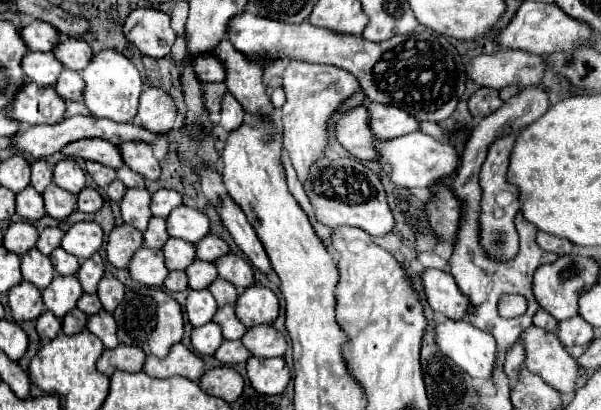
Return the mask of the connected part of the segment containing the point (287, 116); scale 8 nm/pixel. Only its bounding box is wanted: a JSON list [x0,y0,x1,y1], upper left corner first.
[282,62,360,182]

